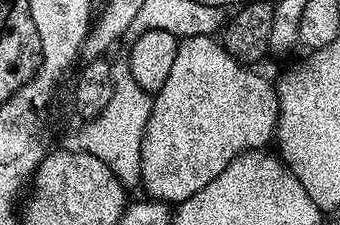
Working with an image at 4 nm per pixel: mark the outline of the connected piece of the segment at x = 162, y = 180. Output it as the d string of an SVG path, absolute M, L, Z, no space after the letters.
M189 36L180 43L165 84L154 93L151 118L143 139L141 184L147 187L148 197L178 206L193 198L197 190L209 186L243 152L263 150L270 140L272 143L279 126L279 93L274 83L270 84L251 68L254 67L236 60L218 39Z

